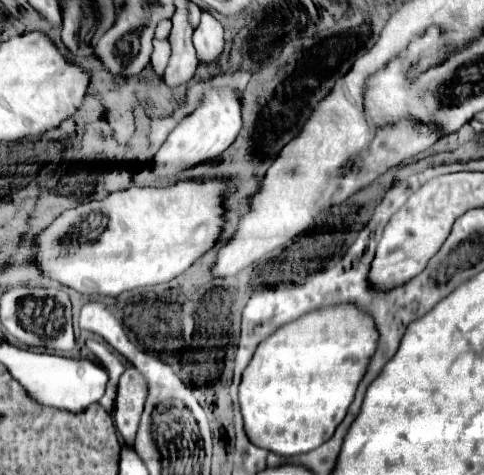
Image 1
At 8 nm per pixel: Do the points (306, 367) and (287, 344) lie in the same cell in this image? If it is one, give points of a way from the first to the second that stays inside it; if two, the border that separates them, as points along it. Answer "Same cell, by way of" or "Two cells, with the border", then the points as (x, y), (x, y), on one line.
Same cell, by way of (303, 351)

